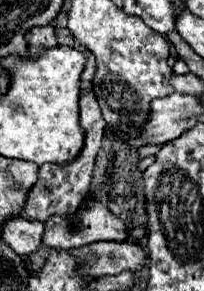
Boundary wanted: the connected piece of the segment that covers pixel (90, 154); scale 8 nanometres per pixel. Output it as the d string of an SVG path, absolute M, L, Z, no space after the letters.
M87 54L87 64L85 64L85 70L81 74L81 100L79 100L79 124L85 130L83 148L81 148L81 152L75 160L67 162L67 166L65 164L43 164L39 168L39 174L37 174L39 178L33 184L33 188L29 190L25 206L21 208L25 218L45 222L47 218L51 218L55 214L71 214L79 208L81 200L89 194L91 170L93 170L93 164L95 164L95 156L101 148L101 136L103 136L103 128L105 128L99 104L97 104L95 94L91 90L93 74L95 74L95 58L91 58L91 54Z

